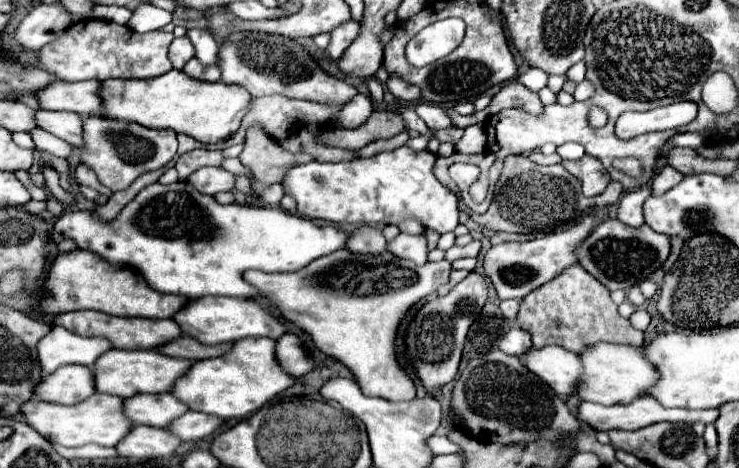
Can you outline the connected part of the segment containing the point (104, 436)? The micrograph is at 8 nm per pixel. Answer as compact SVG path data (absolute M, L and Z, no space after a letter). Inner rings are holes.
M94 393L80 405L60 405L32 399L22 405L22 415L44 439L56 441L64 447L82 447L88 443L116 447L132 429L132 421L124 415L124 399L106 393Z

